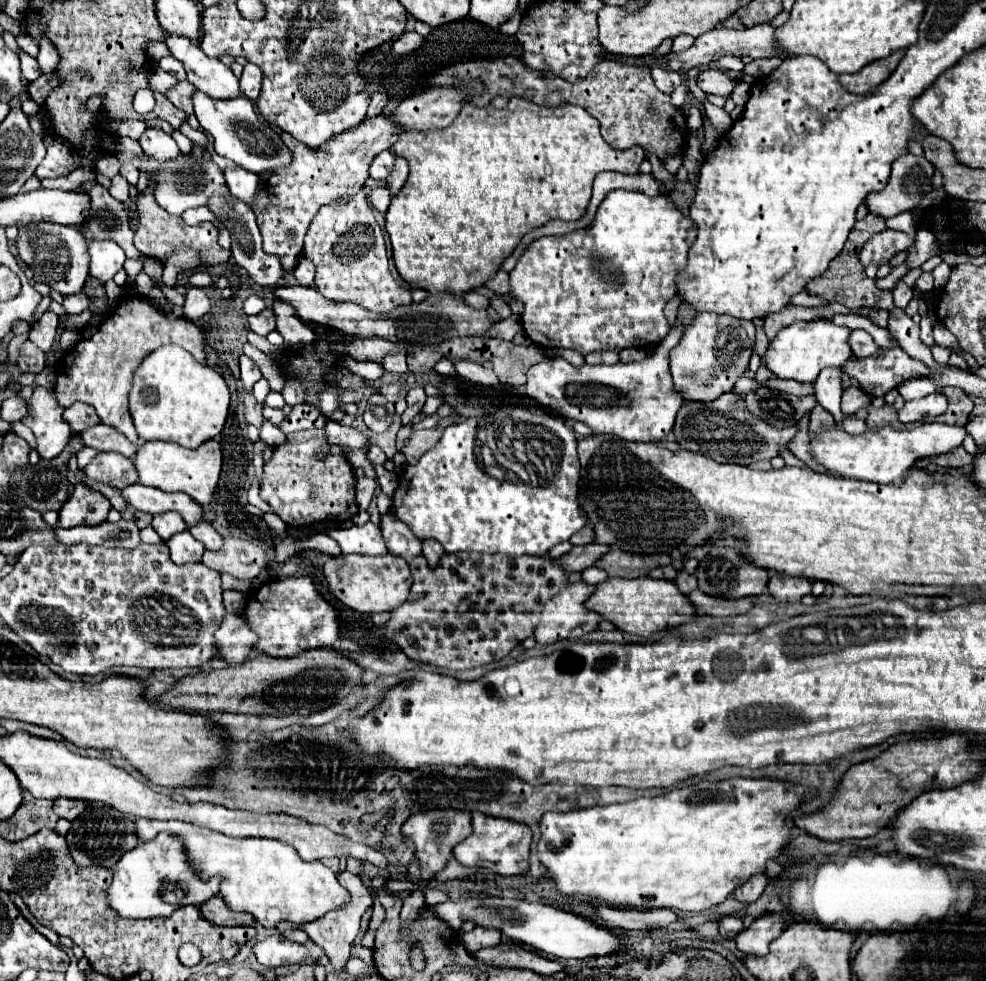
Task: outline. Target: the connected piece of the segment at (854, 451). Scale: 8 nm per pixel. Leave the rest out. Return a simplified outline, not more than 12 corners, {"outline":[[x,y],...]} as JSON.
{"outline":[[836,426],[812,442],[830,474],[896,484],[920,458],[954,452],[966,428]]}

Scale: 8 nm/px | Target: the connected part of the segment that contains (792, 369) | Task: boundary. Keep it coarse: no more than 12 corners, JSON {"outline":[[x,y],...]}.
{"outline":[[794,322],[762,364],[778,378],[814,382],[852,356],[848,328]]}

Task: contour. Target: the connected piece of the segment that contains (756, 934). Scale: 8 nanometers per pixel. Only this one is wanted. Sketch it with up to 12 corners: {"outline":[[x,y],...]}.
{"outline":[[762,914],[736,936],[744,954],[764,956],[786,930],[780,914]]}

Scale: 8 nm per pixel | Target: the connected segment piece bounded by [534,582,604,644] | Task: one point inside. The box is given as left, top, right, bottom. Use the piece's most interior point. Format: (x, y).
(568, 618)

